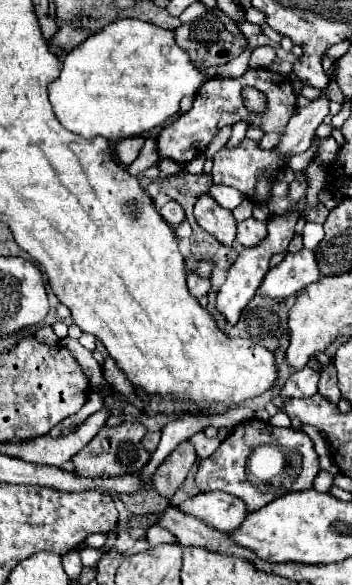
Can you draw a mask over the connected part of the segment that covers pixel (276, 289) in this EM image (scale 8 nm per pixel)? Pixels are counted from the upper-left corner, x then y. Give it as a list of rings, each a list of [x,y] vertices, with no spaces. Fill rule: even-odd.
[[[302,248],[296,254],[286,252],[282,264],[268,270],[258,292],[270,298],[288,298],[294,296],[298,290],[306,288],[308,284],[318,282],[320,276],[322,274],[318,270],[314,250]]]

